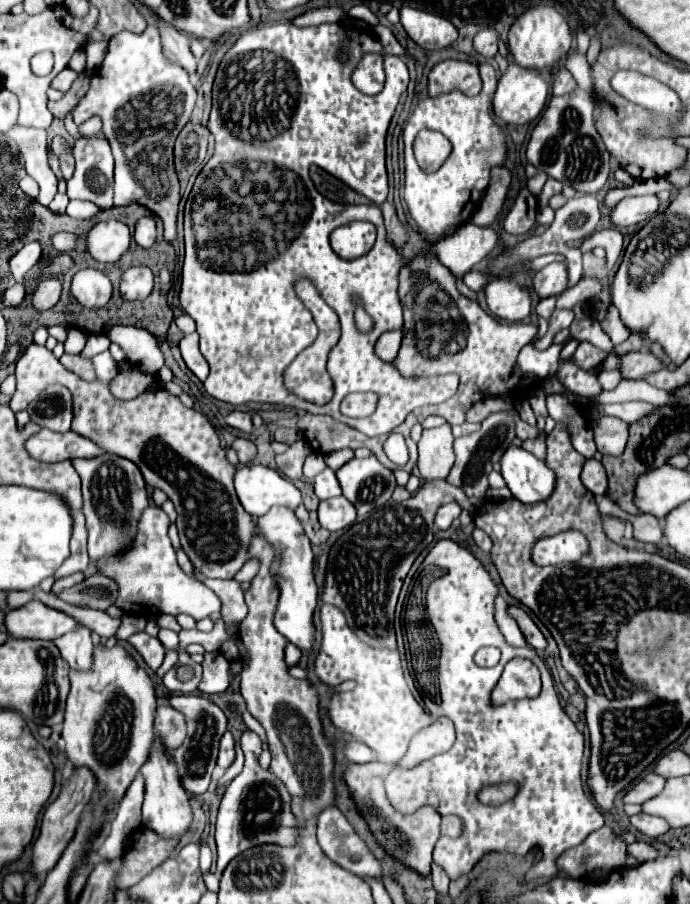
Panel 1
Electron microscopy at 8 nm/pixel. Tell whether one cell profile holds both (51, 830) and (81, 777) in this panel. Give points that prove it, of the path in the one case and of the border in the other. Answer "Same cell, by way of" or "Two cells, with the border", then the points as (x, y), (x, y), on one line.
Same cell, by way of (58, 821)

